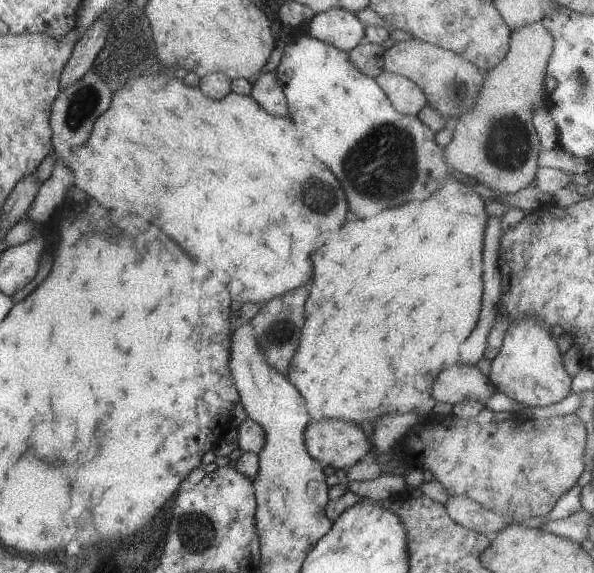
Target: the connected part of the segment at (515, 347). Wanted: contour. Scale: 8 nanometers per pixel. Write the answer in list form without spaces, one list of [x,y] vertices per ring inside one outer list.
[[[525,317],[519,321],[510,322],[501,351],[491,360],[489,377],[496,391],[529,407],[552,405],[572,392],[570,385],[573,378],[564,369],[563,354],[556,338],[550,335],[550,330],[550,327],[535,317]]]

